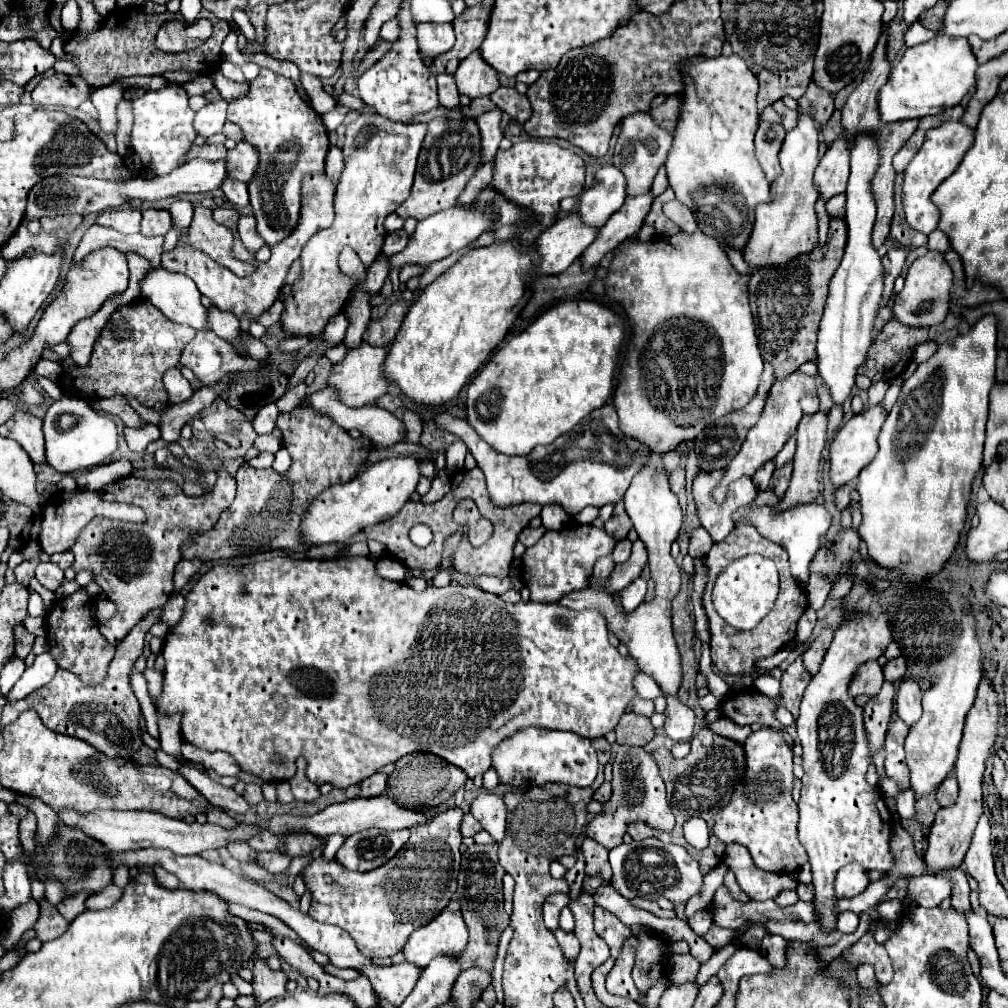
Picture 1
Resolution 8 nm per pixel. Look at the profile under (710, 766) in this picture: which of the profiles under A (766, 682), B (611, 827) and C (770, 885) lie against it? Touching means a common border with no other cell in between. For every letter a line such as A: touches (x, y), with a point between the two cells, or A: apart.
A: apart
B: touches (666, 799)
C: touches (724, 852)

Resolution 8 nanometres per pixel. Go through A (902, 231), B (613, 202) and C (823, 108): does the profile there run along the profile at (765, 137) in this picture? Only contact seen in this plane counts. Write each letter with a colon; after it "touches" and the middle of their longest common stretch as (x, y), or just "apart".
A: apart
B: apart
C: apart

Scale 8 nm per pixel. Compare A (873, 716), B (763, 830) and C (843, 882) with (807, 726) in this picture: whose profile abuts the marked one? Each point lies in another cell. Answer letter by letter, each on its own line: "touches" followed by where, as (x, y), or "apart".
A: touches (866, 731)
B: touches (798, 836)
C: touches (839, 871)

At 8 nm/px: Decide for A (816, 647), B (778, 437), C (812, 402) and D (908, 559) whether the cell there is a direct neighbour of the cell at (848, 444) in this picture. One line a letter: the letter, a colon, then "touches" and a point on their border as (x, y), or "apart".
A: apart
B: apart
C: apart
D: touches (877, 448)

